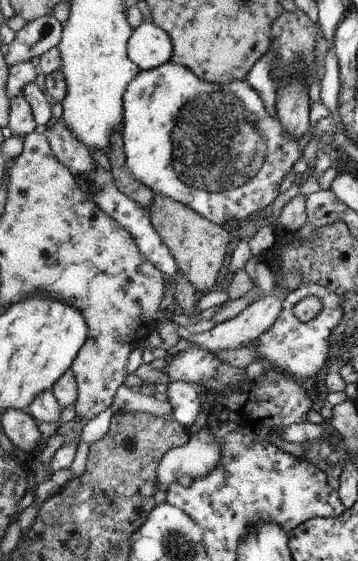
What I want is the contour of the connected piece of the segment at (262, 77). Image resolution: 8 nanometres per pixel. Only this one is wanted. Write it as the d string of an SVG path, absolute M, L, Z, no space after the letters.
M268 50L246 77L247 82L265 100L265 106L269 109L270 115L274 115L274 117L277 113L277 83L270 77L270 72L273 70L273 63L276 60L275 51Z

